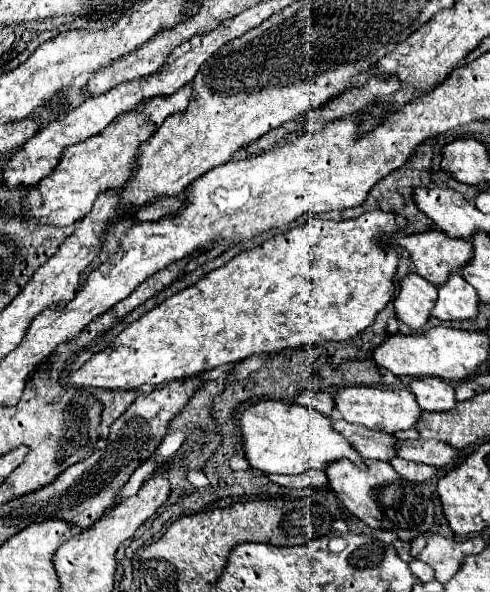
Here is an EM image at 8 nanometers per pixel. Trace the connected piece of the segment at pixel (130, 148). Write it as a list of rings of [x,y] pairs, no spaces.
[[[184,85],[174,95],[168,97],[146,99],[142,109],[134,109],[120,115],[100,135],[64,149],[62,159],[54,169],[54,173],[50,173],[38,183],[42,205],[38,209],[24,207],[24,215],[38,217],[40,223],[56,227],[72,225],[74,221],[82,219],[86,213],[90,213],[96,197],[104,189],[120,189],[132,177],[132,173],[138,169],[140,145],[152,137],[152,133],[164,123],[166,117],[170,117],[172,113],[182,113],[188,107],[190,99],[192,99],[190,85]]]

